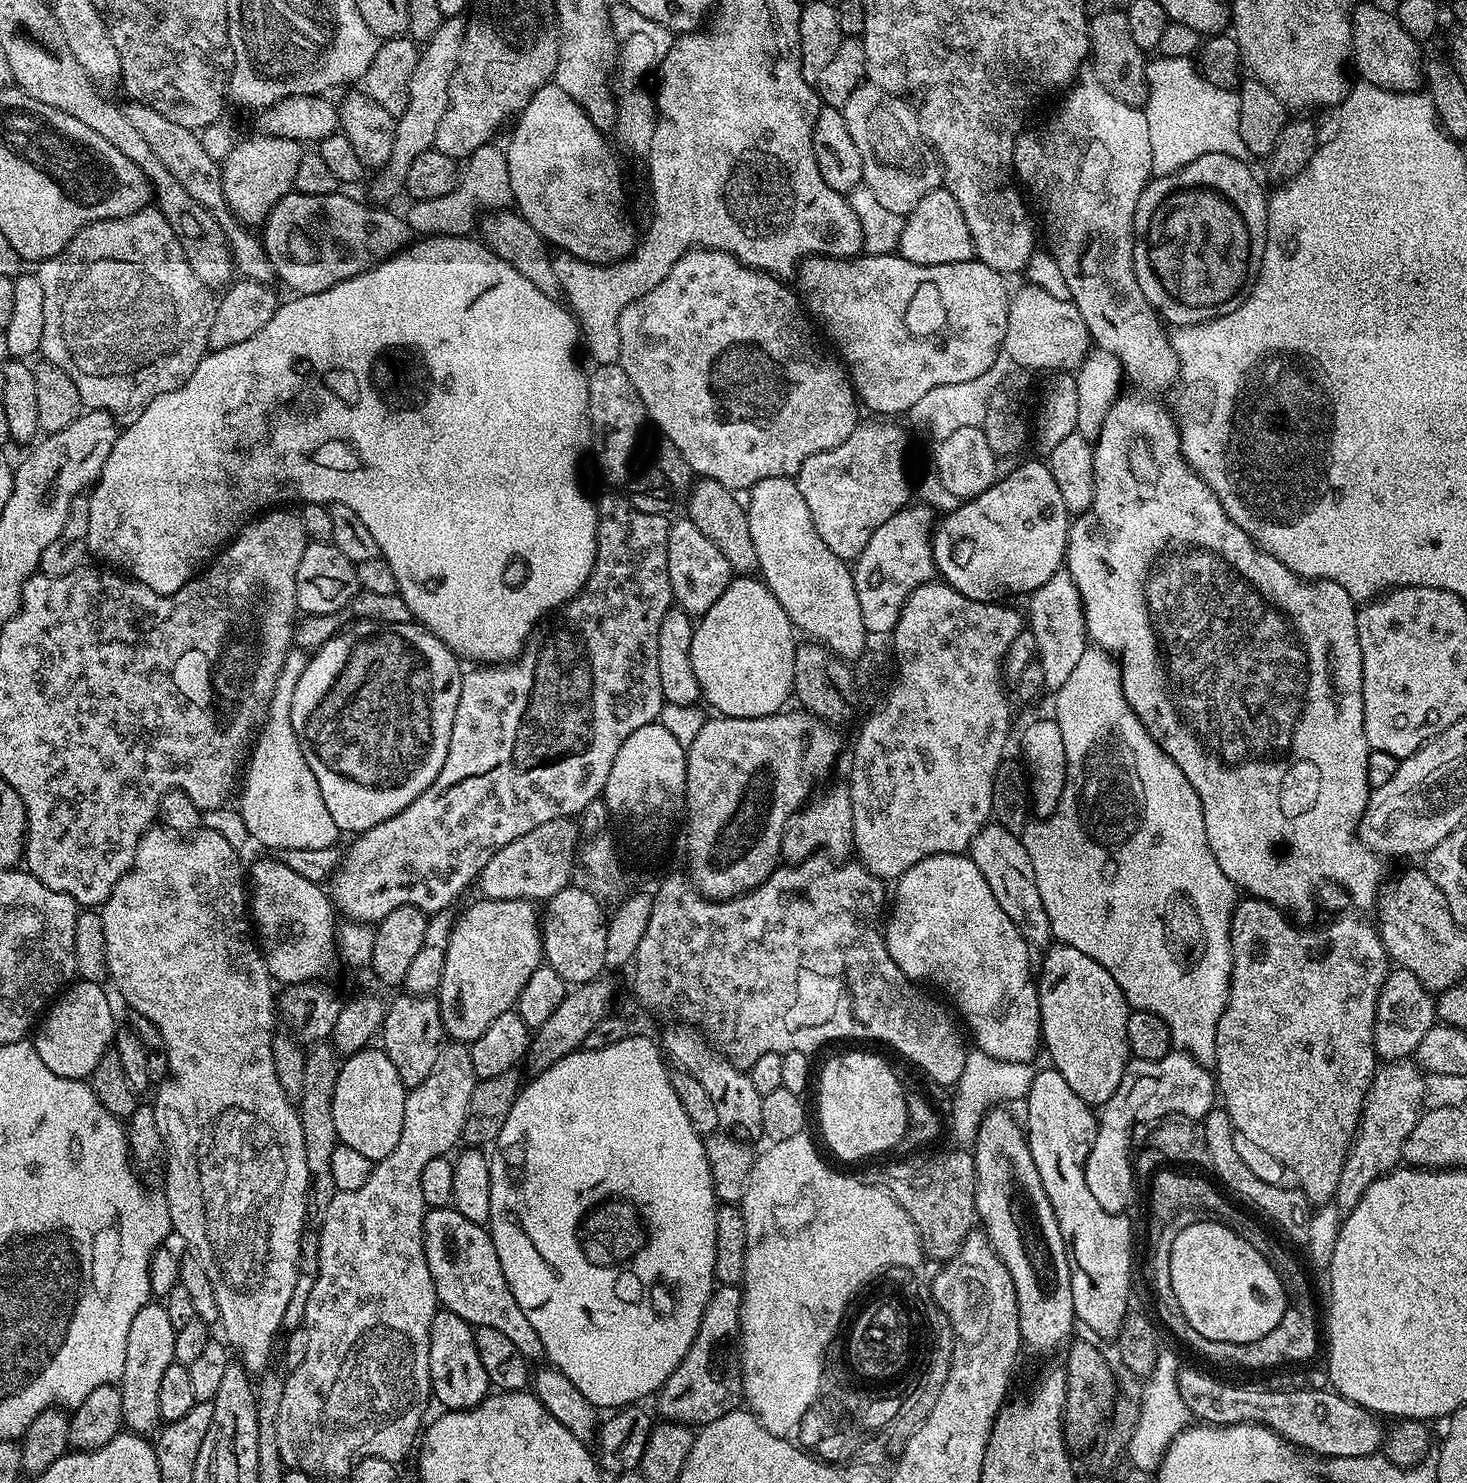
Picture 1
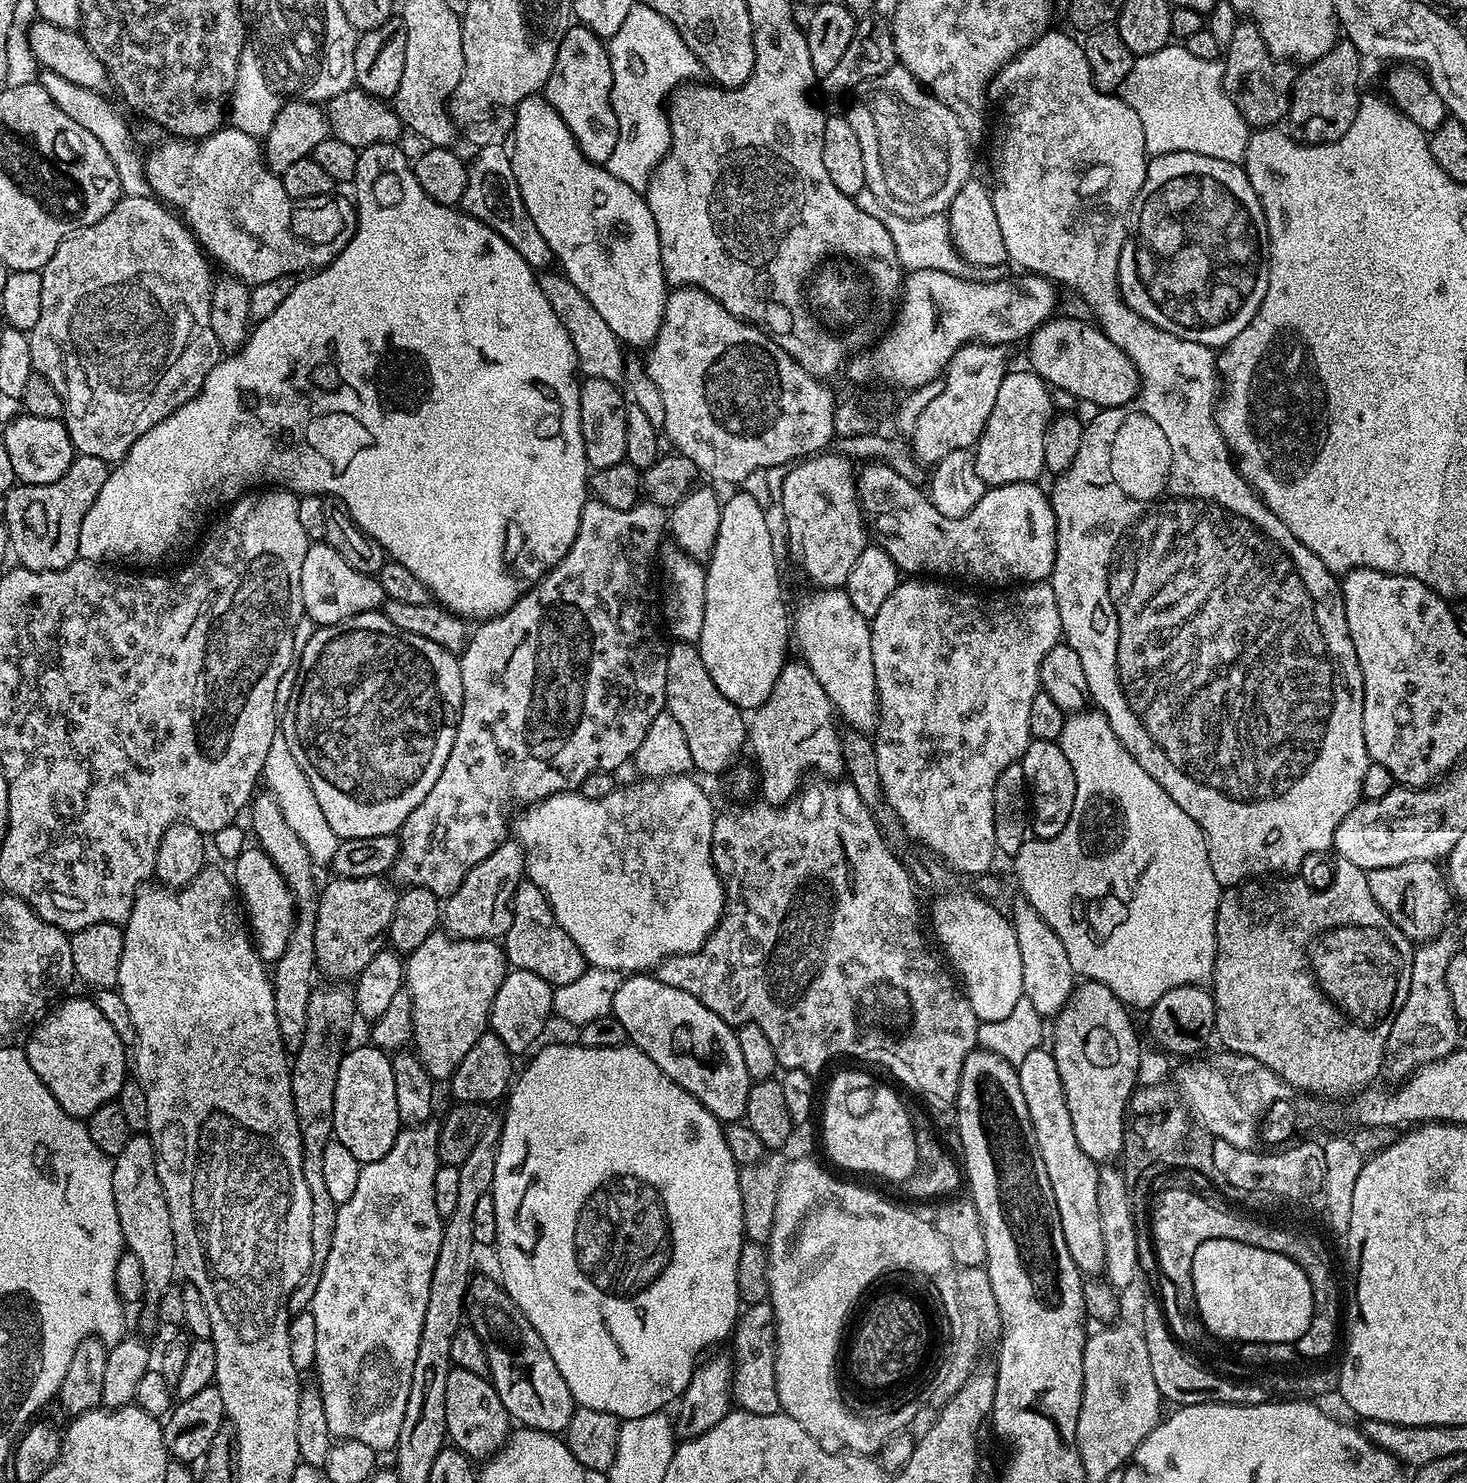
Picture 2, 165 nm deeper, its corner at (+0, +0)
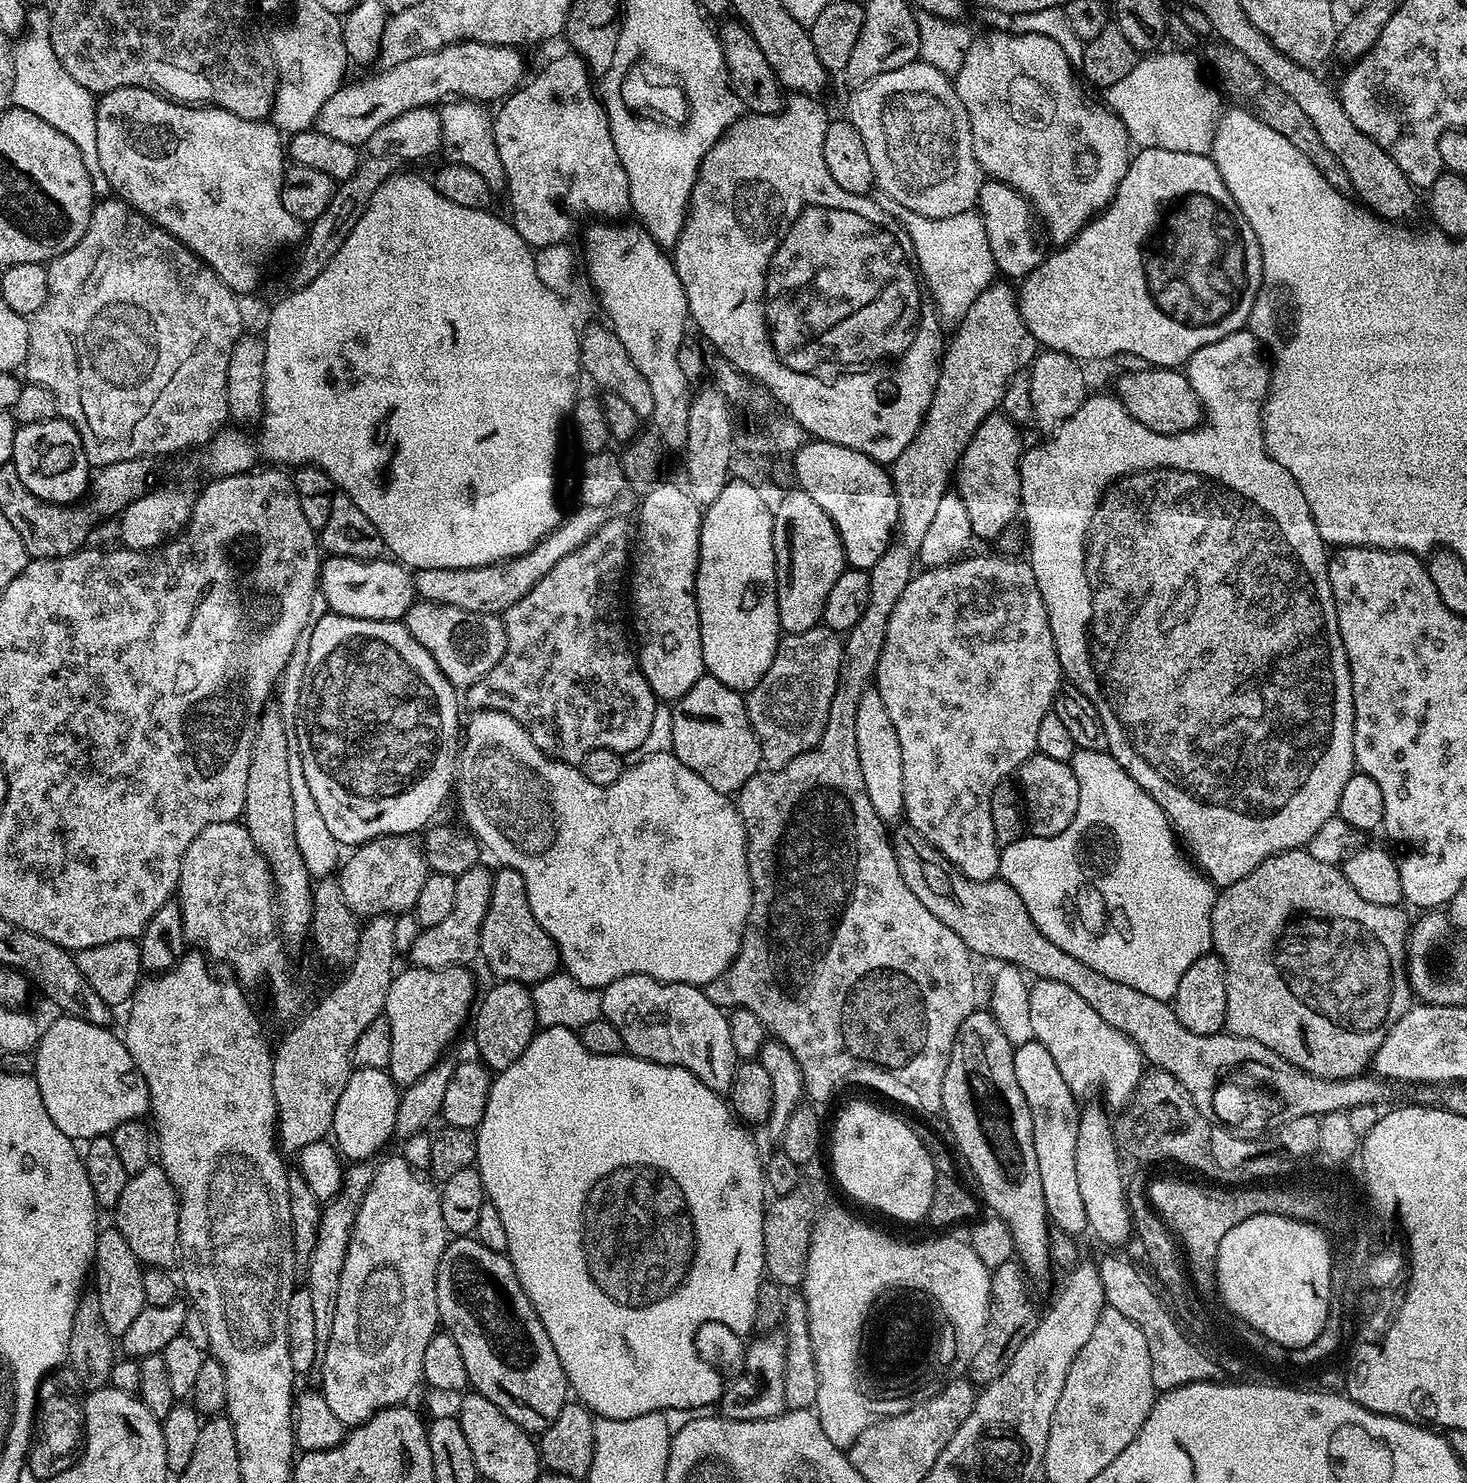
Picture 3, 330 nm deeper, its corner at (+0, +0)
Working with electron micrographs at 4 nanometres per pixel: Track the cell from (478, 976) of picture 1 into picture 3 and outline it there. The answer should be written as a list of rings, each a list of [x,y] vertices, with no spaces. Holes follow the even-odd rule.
[[[418,968],[397,971],[388,988],[383,1015],[390,1022],[390,1062],[386,1069],[397,1085],[407,1086],[422,1078],[445,1055],[452,1039],[470,1020],[477,999],[476,984],[469,969]],[[473,999],[473,1000],[472,1000]],[[468,1020],[468,1021],[467,1021]]]

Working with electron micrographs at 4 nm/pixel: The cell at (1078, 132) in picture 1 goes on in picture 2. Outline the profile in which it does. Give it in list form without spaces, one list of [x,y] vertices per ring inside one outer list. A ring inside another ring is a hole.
[[[1055,30],[1043,32],[1035,42],[1017,54],[1005,68],[1000,69],[993,76],[990,85],[991,95],[993,92],[1000,99],[1000,129],[996,132],[996,145],[992,148],[992,176],[996,179],[996,185],[993,183],[990,191],[994,202],[994,215],[997,216],[998,226],[1002,229],[1002,242],[1006,242],[1008,260],[1020,267],[1017,269],[1027,270],[1033,276],[1044,276],[1057,285],[1063,286],[1065,284],[1066,287],[1073,288],[1088,303],[1089,310],[1096,315],[1094,320],[1100,331],[1106,334],[1106,338],[1110,338],[1110,342],[1114,342],[1114,346],[1121,348],[1132,359],[1134,366],[1140,370],[1140,390],[1137,392],[1135,400],[1117,408],[1101,408],[1095,413],[1097,416],[1092,421],[1087,421],[1084,424],[1082,446],[1078,446],[1078,454],[1074,454],[1074,462],[1070,462],[1066,471],[1059,473],[1053,479],[1056,481],[1053,482],[1052,488],[1050,487],[1052,510],[1056,519],[1056,561],[1050,583],[1054,590],[1054,598],[1058,598],[1058,614],[1062,618],[1062,626],[1064,627],[1062,636],[1066,643],[1074,646],[1074,650],[1078,650],[1078,658],[1082,658],[1082,670],[1086,674],[1091,703],[1108,719],[1110,730],[1114,730],[1118,742],[1122,742],[1122,746],[1126,746],[1126,750],[1135,758],[1138,766],[1142,766],[1142,770],[1146,770],[1146,774],[1150,774],[1150,778],[1154,778],[1158,782],[1158,786],[1162,786],[1166,790],[1166,794],[1170,794],[1170,798],[1174,798],[1174,802],[1178,802],[1178,806],[1182,806],[1182,810],[1186,810],[1186,814],[1190,814],[1190,818],[1194,818],[1194,822],[1198,822],[1198,826],[1207,836],[1210,866],[1214,870],[1214,878],[1218,878],[1221,886],[1242,884],[1245,880],[1264,878],[1269,874],[1292,874],[1297,871],[1296,867],[1307,856],[1312,856],[1315,852],[1329,851],[1332,848],[1334,830],[1338,830],[1342,818],[1346,818],[1346,814],[1350,814],[1350,810],[1354,810],[1356,805],[1361,803],[1362,777],[1366,775],[1366,766],[1370,763],[1366,750],[1366,738],[1362,730],[1362,710],[1364,709],[1362,670],[1358,662],[1358,654],[1354,654],[1354,642],[1350,638],[1350,626],[1346,626],[1346,606],[1340,593],[1340,580],[1324,565],[1322,558],[1318,558],[1318,554],[1314,554],[1314,550],[1302,546],[1302,542],[1298,542],[1298,538],[1294,538],[1294,534],[1290,534],[1290,530],[1286,530],[1286,522],[1282,522],[1282,518],[1278,518],[1278,514],[1271,512],[1261,502],[1256,491],[1242,479],[1239,470],[1236,469],[1232,454],[1228,451],[1228,443],[1225,442],[1224,435],[1216,425],[1217,353],[1213,349],[1207,348],[1205,344],[1190,342],[1186,338],[1178,338],[1174,334],[1154,326],[1148,320],[1142,319],[1137,312],[1130,310],[1130,306],[1126,306],[1123,298],[1120,297],[1120,281],[1116,279],[1116,275],[1118,274],[1118,262],[1122,258],[1122,246],[1128,237],[1128,214],[1134,206],[1134,198],[1138,198],[1138,190],[1142,190],[1142,182],[1146,182],[1146,170],[1150,159],[1146,150],[1146,134],[1142,134],[1142,121],[1139,120],[1135,107],[1129,101],[1127,104],[1126,101],[1119,100],[1119,95],[1099,92],[1096,89],[1090,74],[1090,62],[1086,62],[1083,43],[1075,35],[1072,36],[1067,36],[1064,32],[1055,32]]]

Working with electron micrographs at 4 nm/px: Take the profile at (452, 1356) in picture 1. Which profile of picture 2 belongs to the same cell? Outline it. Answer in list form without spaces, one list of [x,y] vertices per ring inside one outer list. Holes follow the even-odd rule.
[[[453,1367],[446,1378],[446,1430],[447,1439],[465,1456],[483,1462],[504,1447],[510,1435],[510,1417],[502,1398],[498,1398],[491,1379],[470,1374],[470,1370]]]

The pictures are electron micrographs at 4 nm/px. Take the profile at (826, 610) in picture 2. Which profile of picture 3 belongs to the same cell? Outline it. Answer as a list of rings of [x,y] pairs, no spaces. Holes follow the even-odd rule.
[[[870,686],[862,694],[858,702],[856,714],[858,733],[858,762],[862,762],[862,779],[866,781],[866,794],[870,794],[870,803],[879,814],[881,820],[901,819],[904,816],[904,791],[902,790],[902,746],[898,746],[898,730],[894,730],[894,722],[890,722],[890,710],[882,706],[882,698],[876,693],[875,687]]]

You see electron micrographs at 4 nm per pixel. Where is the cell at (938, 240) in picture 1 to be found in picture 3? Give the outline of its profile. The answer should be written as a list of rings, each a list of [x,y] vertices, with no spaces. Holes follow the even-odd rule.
[[[988,178],[980,188],[978,211],[986,226],[986,239],[990,242],[990,254],[994,254],[997,273],[1012,282],[1023,281],[1039,266],[1042,259],[1040,244],[1032,229],[1034,213],[1028,199],[1009,184]]]

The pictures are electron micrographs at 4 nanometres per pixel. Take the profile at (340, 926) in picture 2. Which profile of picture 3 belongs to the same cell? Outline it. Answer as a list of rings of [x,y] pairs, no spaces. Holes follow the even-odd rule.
[[[411,835],[379,836],[359,845],[353,852],[356,853],[339,865],[338,879],[342,886],[342,898],[346,898],[346,906],[350,906],[355,916],[371,918],[408,914],[415,909],[422,882],[426,882],[430,875],[421,841],[416,841]]]

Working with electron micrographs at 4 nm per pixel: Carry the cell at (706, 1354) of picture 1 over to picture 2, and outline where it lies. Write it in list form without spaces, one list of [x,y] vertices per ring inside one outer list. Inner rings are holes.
[[[765,1302],[761,1304],[749,1304],[740,1313],[740,1319],[736,1322],[734,1335],[730,1345],[736,1351],[734,1355],[735,1375],[732,1378],[731,1395],[737,1409],[763,1416],[775,1416],[781,1411],[778,1398],[778,1390],[775,1384],[775,1360],[776,1345],[774,1343],[774,1321],[772,1319],[772,1305]]]

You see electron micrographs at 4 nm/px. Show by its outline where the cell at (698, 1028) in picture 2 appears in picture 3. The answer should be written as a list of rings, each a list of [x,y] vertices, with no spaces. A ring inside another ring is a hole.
[[[642,974],[610,982],[600,992],[600,1010],[622,1034],[625,1049],[655,1064],[673,1064],[690,1070],[710,1090],[726,1094],[734,1082],[738,1057],[730,1042],[725,1009],[719,1008],[695,984],[663,984]]]

